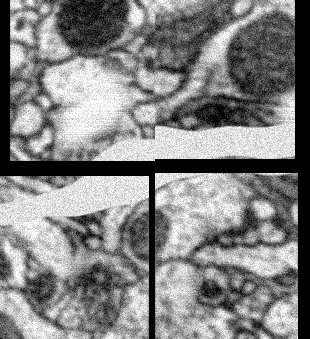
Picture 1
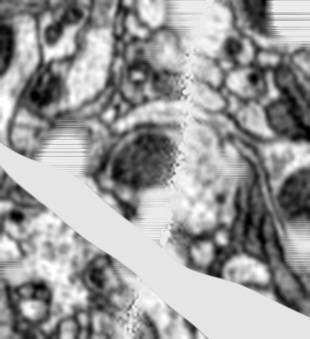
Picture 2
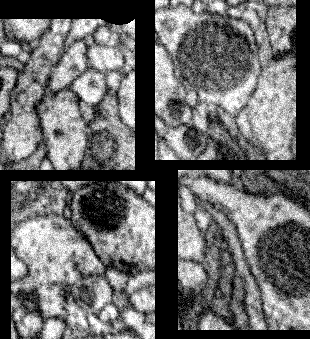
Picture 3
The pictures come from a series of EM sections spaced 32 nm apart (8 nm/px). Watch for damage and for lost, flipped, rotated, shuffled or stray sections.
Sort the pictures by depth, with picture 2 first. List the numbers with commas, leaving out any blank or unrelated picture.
2, 1, 3

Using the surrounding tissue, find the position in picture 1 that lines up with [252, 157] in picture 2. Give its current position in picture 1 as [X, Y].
[197, 101]

